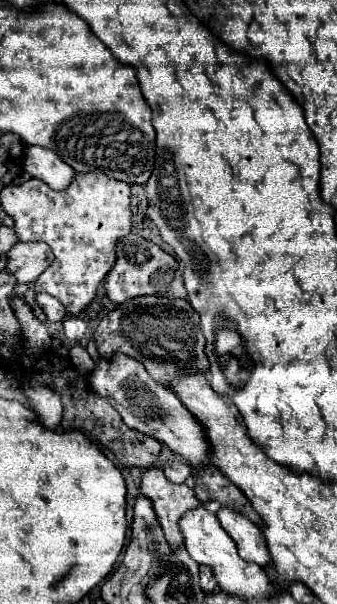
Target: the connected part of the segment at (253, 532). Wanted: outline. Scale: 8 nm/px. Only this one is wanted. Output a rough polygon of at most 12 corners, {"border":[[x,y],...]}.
{"border":[[220,507],[222,529],[242,559],[270,563],[264,533],[250,519]]}

